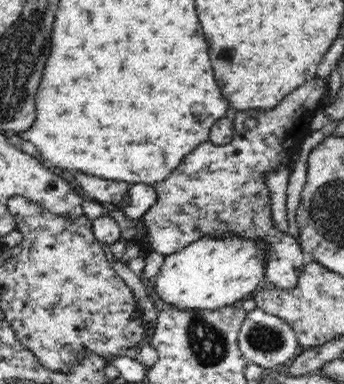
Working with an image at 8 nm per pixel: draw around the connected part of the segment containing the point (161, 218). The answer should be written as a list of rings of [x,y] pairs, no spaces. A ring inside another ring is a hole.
[[[315,77],[302,86],[293,90],[288,96],[285,96],[275,107],[268,110],[235,111],[231,113],[233,119],[234,138],[225,145],[216,145],[209,140],[200,143],[191,153],[188,154],[180,166],[176,167],[174,173],[162,182],[154,182],[152,187],[158,193],[158,202],[150,206],[143,214],[142,221],[144,227],[148,230],[146,238],[135,240],[140,243],[148,253],[160,253],[168,256],[177,250],[183,249],[191,242],[196,242],[201,235],[216,236],[221,232],[238,232],[245,236],[262,236],[270,243],[271,254],[268,258],[267,270],[264,274],[264,280],[274,287],[283,289],[292,289],[297,285],[300,274],[303,273],[307,256],[304,254],[301,244],[296,241],[292,235],[278,230],[271,218],[271,198],[269,188],[264,182],[263,176],[272,169],[279,167],[285,160],[299,149],[298,140],[294,139],[291,143],[284,139],[286,136],[286,126],[294,126],[297,131],[298,126],[304,122],[309,123],[316,112],[323,106],[322,96],[328,90],[326,80],[320,80]],[[254,118],[258,121],[257,128],[247,130],[244,127],[244,120]]]

